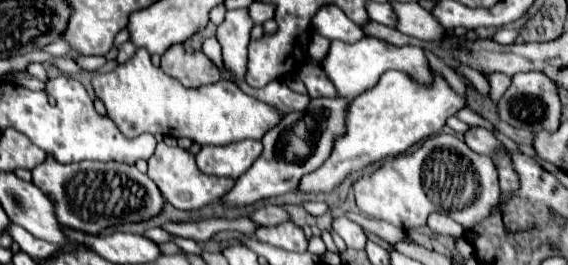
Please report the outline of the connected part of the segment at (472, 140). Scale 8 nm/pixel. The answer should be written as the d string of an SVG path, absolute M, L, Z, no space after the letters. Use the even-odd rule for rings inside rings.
M471 127L467 133L465 133L465 143L477 151L477 153L485 153L485 155L493 155L493 151L497 147L501 147L501 141L491 133L487 131L485 127Z

